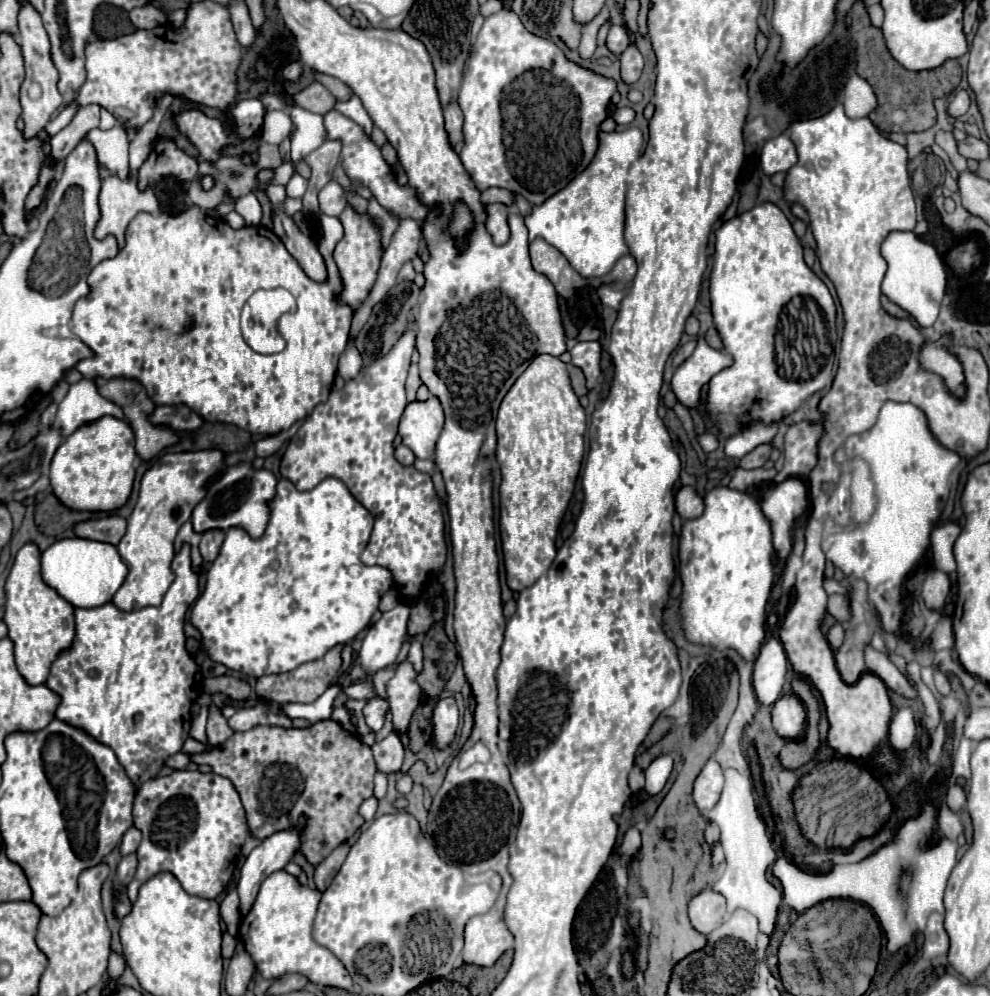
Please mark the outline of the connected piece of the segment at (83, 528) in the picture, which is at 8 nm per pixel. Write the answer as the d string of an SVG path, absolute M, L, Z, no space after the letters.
M104 517L98 521L84 521L76 525L76 535L82 539L102 541L110 545L118 545L118 541L126 533L126 519L124 517Z

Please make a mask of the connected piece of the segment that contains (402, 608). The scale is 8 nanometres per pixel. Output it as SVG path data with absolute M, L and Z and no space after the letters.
M398 603L394 609L382 613L382 617L366 631L366 637L362 641L362 649L358 653L360 657L360 665L362 669L366 671L366 681L372 683L372 675L388 665L392 665L400 653L400 647L408 635L408 629L406 629L406 623L408 623L408 613L410 613L410 607L406 603Z

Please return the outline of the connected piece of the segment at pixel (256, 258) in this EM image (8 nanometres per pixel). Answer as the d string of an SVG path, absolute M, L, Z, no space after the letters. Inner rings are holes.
M190 207L186 211L182 211L180 215L168 215L168 213L160 213L160 215L150 215L150 213L138 213L130 225L128 225L128 231L126 231L126 247L112 259L106 259L102 263L98 263L90 277L88 277L88 285L92 287L90 295L82 297L76 307L74 307L74 313L72 313L72 335L78 337L86 347L90 347L90 351L94 353L94 357L90 359L84 359L76 365L76 369L90 381L96 381L98 377L102 379L114 379L114 377L124 377L124 379L136 379L138 383L142 383L146 387L146 391L150 393L150 399L156 403L156 405L188 405L194 413L198 413L204 421L210 421L210 423L232 423L232 425L238 425L250 433L256 433L256 435L278 435L280 431L286 431L288 427L292 427L296 421L300 419L306 419L312 409L318 405L318 403L324 403L330 395L330 389L332 389L332 381L334 381L334 375L336 375L336 365L338 365L338 357L340 353L346 349L346 343L348 343L348 333L350 333L350 323L352 323L352 315L354 315L354 309L350 309L350 305L342 305L338 301L338 293L342 293L342 277L338 273L338 267L332 259L332 253L334 253L334 245L344 237L344 229L342 229L342 223L338 217L330 217L330 215L320 215L318 217L318 231L322 233L320 241L318 241L318 249L326 261L326 267L328 267L328 281L324 283L316 283L312 281L304 271L302 267L298 265L298 261L288 253L288 249L282 245L282 241L278 239L278 235L262 225L254 225L254 227L242 227L242 229L232 229L224 219L220 217L210 217L206 213L202 213L202 209L198 207ZM276 287L282 287L282 289L288 289L296 303L298 303L298 311L296 313L286 313L280 321L278 321L278 329L280 333L284 335L284 339L288 341L286 349L280 351L280 353L274 353L274 355L260 355L256 351L252 351L246 341L242 339L242 333L240 333L240 311L244 307L244 303L248 301L248 297L258 291L258 289L276 289Z

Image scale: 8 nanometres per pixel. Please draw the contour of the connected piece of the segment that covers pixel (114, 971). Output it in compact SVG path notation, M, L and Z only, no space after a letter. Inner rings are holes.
M112 953L112 955L110 955L110 965L108 965L110 977L112 977L112 979L118 979L118 977L122 975L122 971L124 971L124 959L122 959L120 955Z

